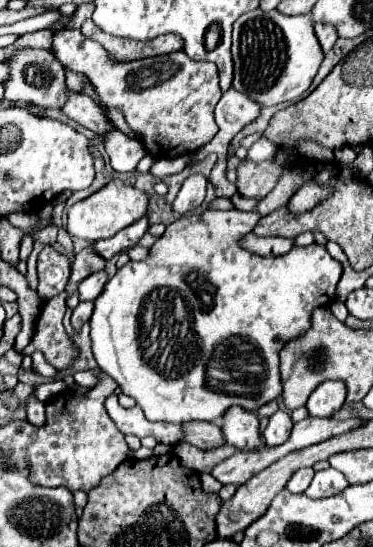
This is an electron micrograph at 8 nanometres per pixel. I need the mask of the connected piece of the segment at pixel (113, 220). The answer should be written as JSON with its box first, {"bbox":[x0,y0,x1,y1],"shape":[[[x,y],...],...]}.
{"bbox":[68,179,148,241],"shape":[[[112,179],[106,189],[96,191],[94,195],[86,197],[84,201],[76,203],[68,211],[68,233],[86,241],[100,241],[116,235],[124,227],[136,223],[142,219],[148,211],[148,193],[132,189],[132,185],[126,185],[120,179]]]}

